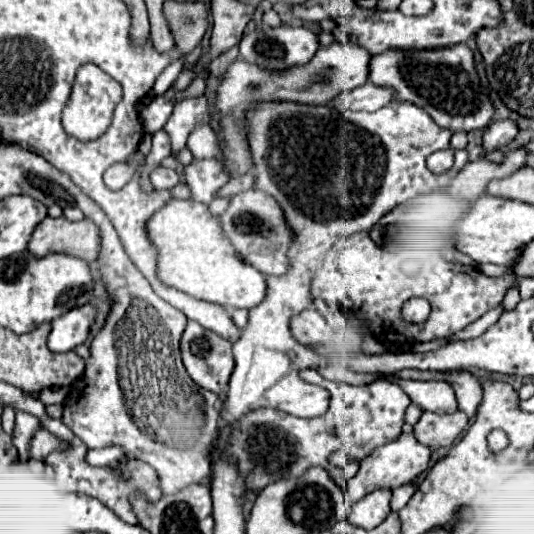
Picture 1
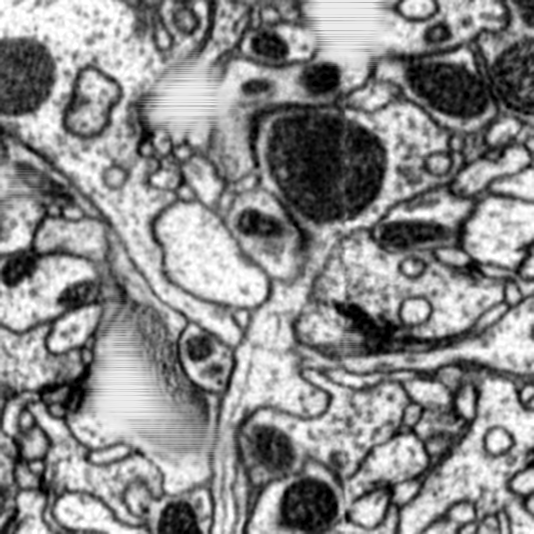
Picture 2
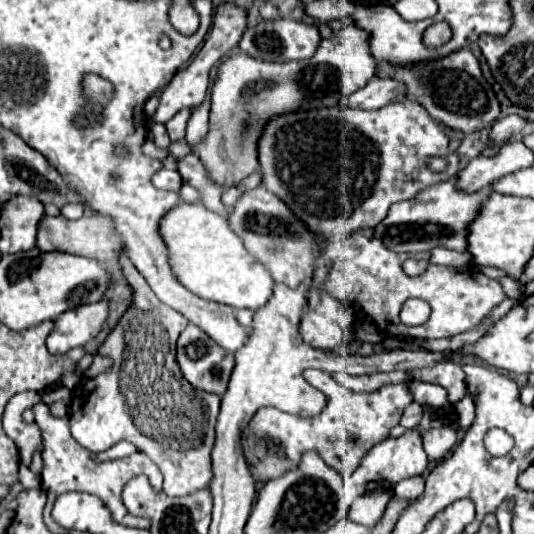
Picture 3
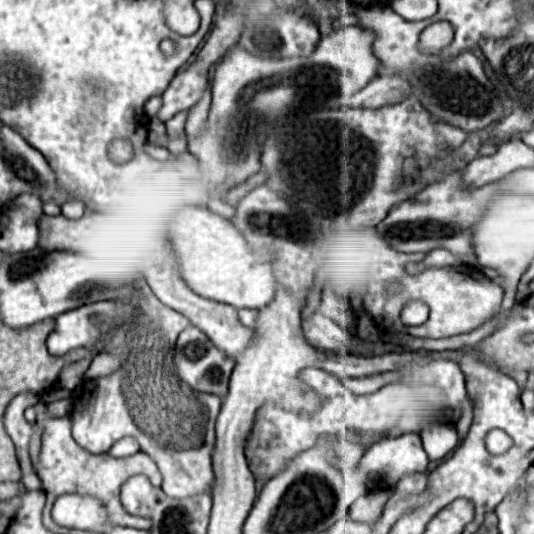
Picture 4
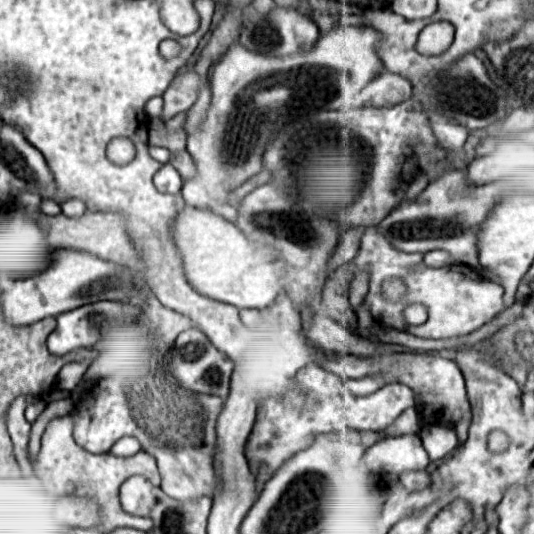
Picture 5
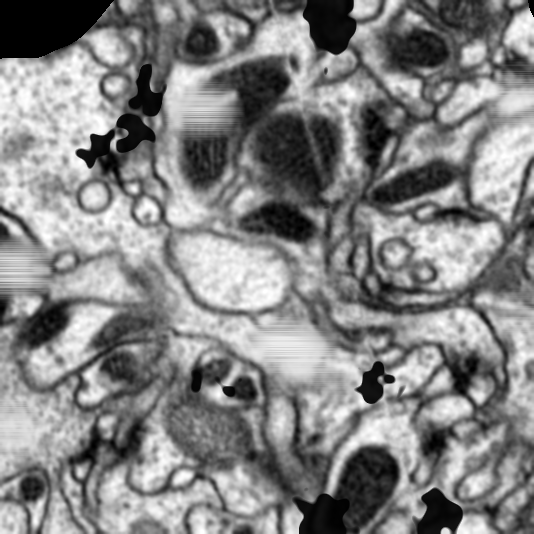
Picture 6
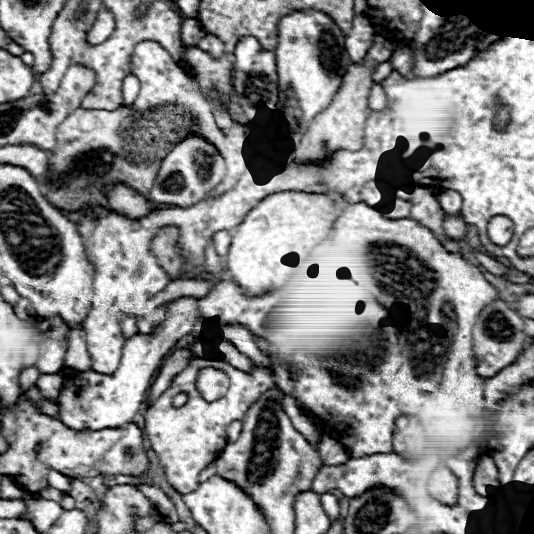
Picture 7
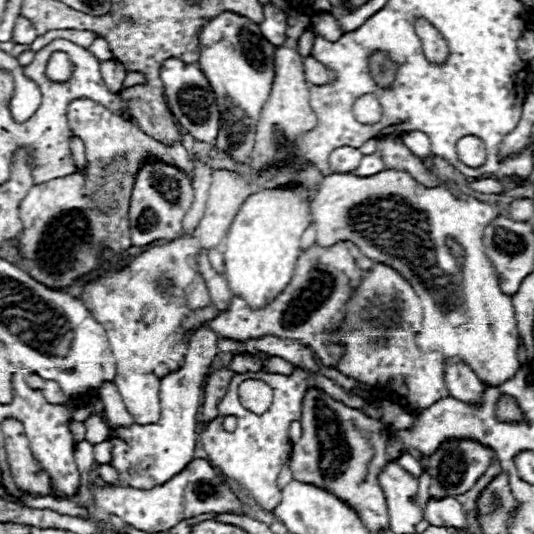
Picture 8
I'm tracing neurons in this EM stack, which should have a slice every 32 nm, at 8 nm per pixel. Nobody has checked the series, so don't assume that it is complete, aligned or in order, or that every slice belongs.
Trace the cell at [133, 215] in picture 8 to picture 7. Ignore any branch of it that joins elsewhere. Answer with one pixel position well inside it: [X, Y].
[191, 170]

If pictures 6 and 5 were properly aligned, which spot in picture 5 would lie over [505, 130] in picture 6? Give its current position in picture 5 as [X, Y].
[533, 201]

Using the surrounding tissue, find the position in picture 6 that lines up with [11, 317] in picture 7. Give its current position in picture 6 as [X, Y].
[441, 462]

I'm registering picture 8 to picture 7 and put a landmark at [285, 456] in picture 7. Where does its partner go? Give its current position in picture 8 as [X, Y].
[351, 437]

